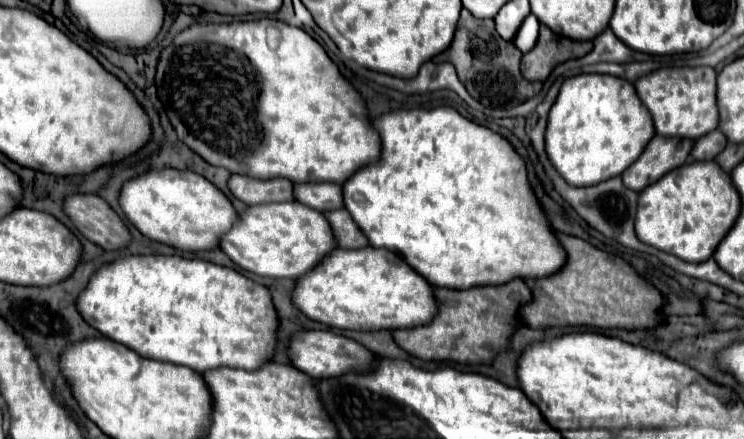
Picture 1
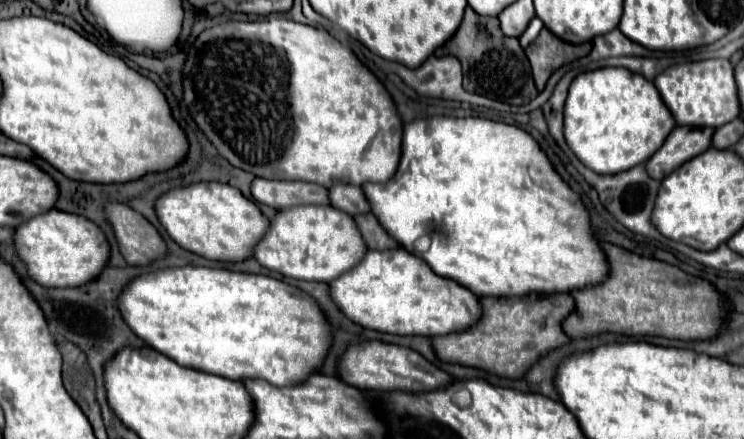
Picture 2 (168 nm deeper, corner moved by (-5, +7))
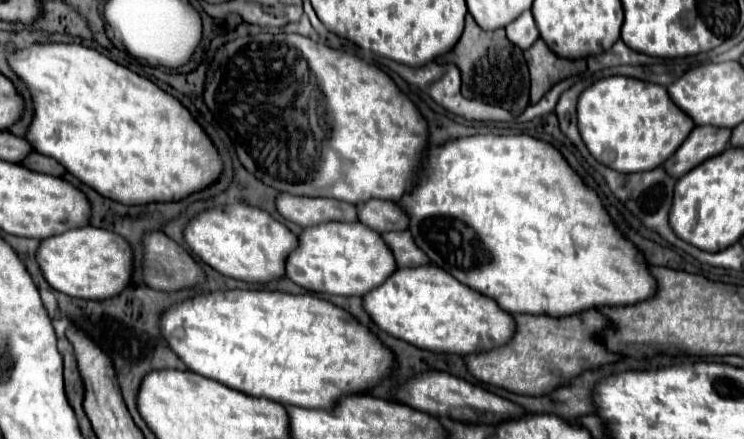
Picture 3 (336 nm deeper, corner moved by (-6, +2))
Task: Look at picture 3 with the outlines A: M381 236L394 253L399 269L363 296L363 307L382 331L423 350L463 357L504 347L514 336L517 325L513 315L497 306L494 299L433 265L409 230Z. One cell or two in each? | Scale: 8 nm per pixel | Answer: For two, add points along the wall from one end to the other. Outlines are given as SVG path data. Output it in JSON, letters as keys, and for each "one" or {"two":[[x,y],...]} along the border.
{"A":{"two":[[432,265],[424,264],[416,267],[399,268]]}}

